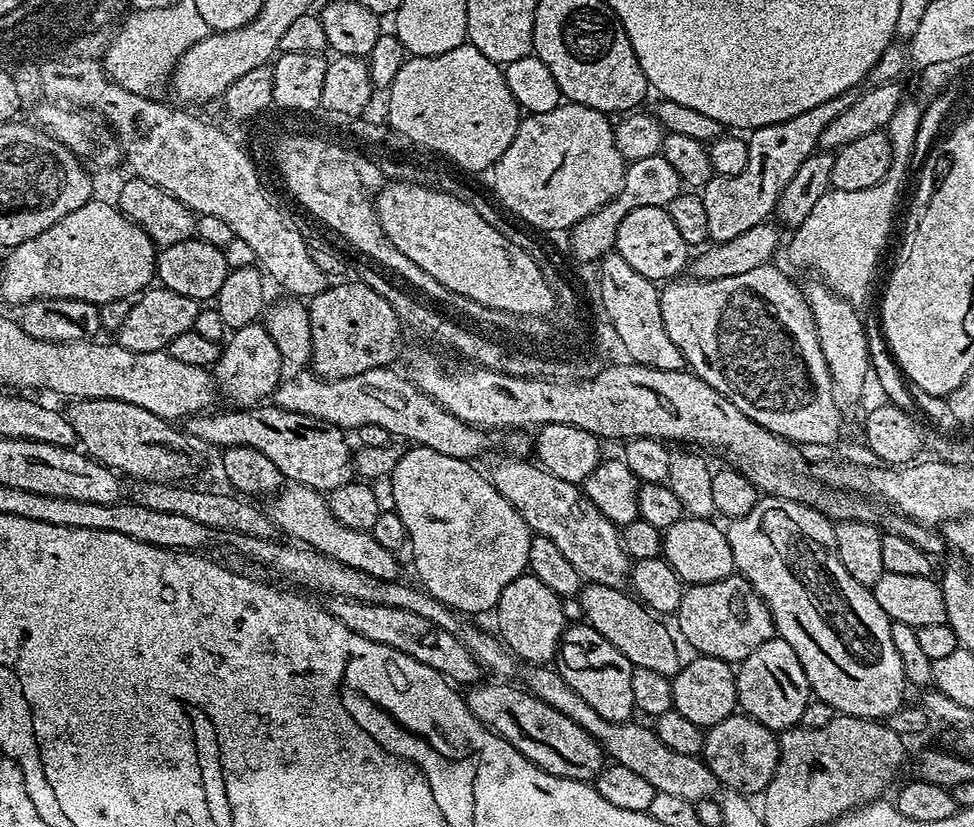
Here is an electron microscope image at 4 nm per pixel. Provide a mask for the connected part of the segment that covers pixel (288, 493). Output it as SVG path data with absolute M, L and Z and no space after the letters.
M288 482L271 497L270 503L272 505L266 508L267 514L277 529L281 533L285 532L285 537L313 548L316 552L333 556L338 562L354 566L354 570L362 570L374 579L396 580L400 576L400 568L396 565L397 553L374 542L371 532L354 530L343 524L330 510L325 493Z

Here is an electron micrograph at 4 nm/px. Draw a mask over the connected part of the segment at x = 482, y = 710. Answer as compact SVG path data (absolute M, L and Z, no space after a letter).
M508 682L484 683L469 687L468 693L466 692L468 709L472 711L474 718L481 720L506 742L510 742L514 750L530 758L530 762L546 770L546 774L571 780L595 781L606 763L599 740L582 730L578 722L566 718L566 714L558 714L554 706L546 706L546 702L542 702L523 687L511 688L512 684Z

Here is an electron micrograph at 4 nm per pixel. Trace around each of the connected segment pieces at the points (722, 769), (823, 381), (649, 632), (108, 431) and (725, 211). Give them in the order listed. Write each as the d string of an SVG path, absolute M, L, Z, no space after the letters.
M743 714L727 716L722 722L707 729L704 737L704 763L727 788L732 788L735 792L763 793L774 778L779 757L780 741L777 733L762 726L762 722Z
M769 262L750 270L747 274L718 278L717 280L687 278L688 280L681 279L679 282L669 283L660 293L662 322L666 322L666 331L670 333L670 339L674 341L674 346L678 346L678 350L682 350L685 365L696 375L701 376L711 388L718 390L718 394L722 394L727 400L734 402L734 406L738 406L738 410L742 410L742 414L750 417L755 424L784 440L791 440L797 446L808 443L835 444L842 436L842 432L840 432L840 408L836 405L838 393L832 381L832 372L829 370L822 352L816 322L804 297L803 287L799 283L796 285L786 273L779 272L774 265L775 263Z
M590 582L581 587L578 599L583 609L583 619L591 625L592 628L598 630L611 645L617 646L618 650L621 650L622 654L626 655L627 660L633 664L633 667L653 669L669 678L675 676L677 672L680 671L682 660L678 658L678 650L671 632L658 621L661 619L658 619L633 595L630 595L623 589L602 586L601 584L593 584Z
M73 399L66 415L70 426L74 426L74 434L79 447L92 459L105 464L117 474L125 474L138 480L162 480L165 482L183 481L183 476L192 472L192 452L188 449L190 440L183 431L180 432L175 423L158 418L158 414L150 414L150 410L142 410L142 406L134 406L121 400L77 400Z
M845 94L830 102L822 102L822 106L814 106L814 110L786 118L786 122L751 129L747 137L746 170L737 176L713 175L712 181L702 189L706 218L710 225L709 241L726 243L728 239L746 234L746 230L765 223L775 213L779 195L789 185L795 171L817 151L826 126L830 126L830 122L834 122L842 110L851 106L852 101L853 97Z

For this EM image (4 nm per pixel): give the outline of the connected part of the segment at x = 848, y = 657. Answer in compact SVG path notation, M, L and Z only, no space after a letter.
M765 495L744 517L733 519L726 528L730 550L734 554L736 572L745 576L770 610L776 636L790 642L806 678L811 695L826 702L842 716L883 721L905 707L906 681L902 658L894 650L893 621L878 606L872 589L854 582L850 573L838 562L834 546L834 524L819 508Z

